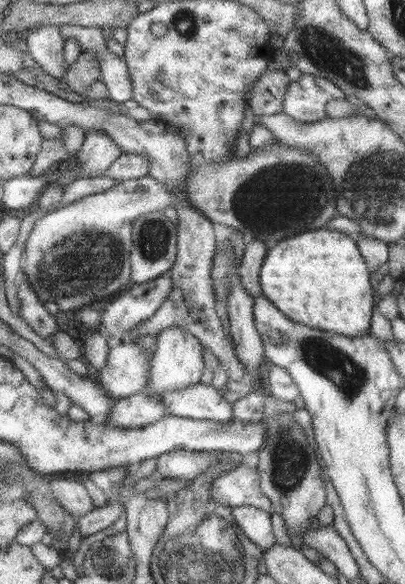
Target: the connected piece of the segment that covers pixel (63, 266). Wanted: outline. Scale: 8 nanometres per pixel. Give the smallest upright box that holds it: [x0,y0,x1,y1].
[22,175,176,311]

